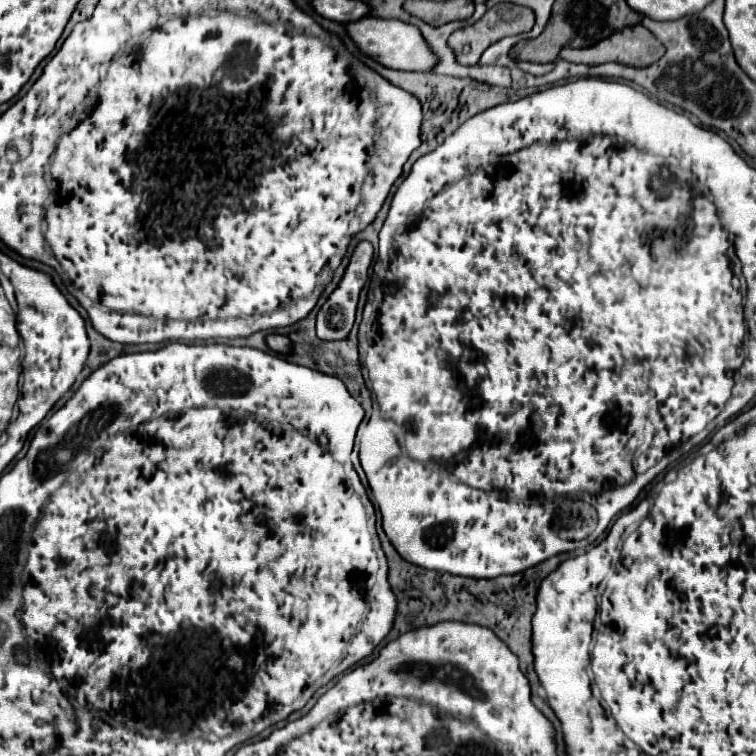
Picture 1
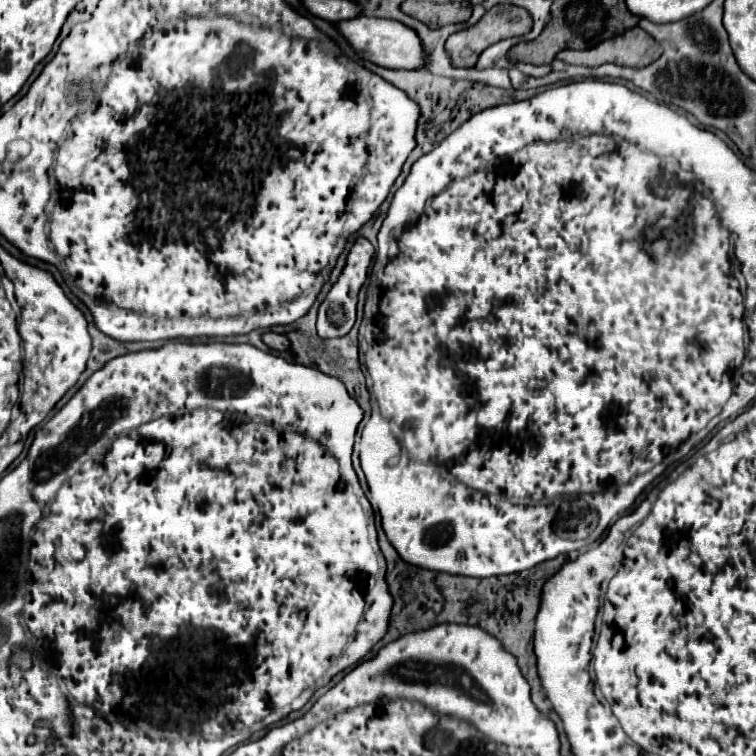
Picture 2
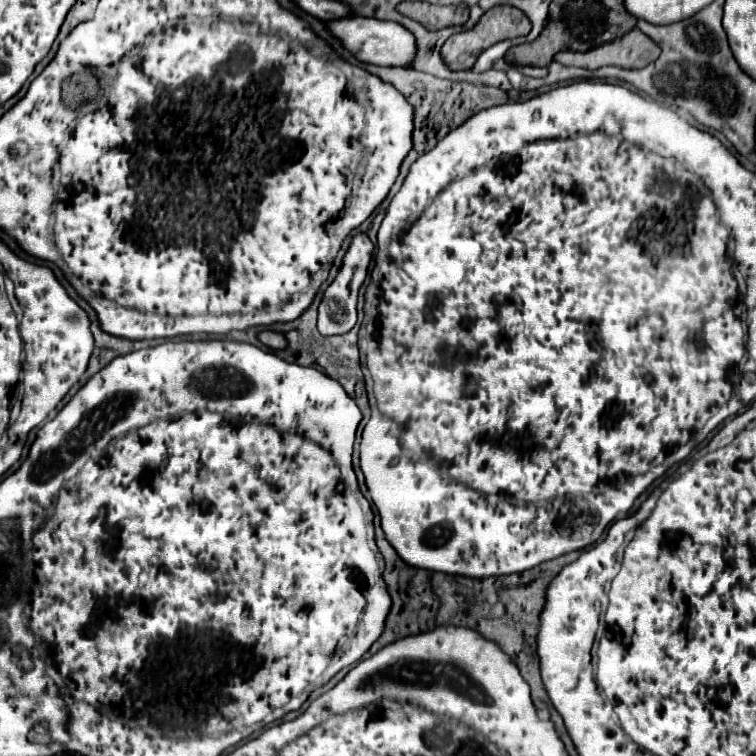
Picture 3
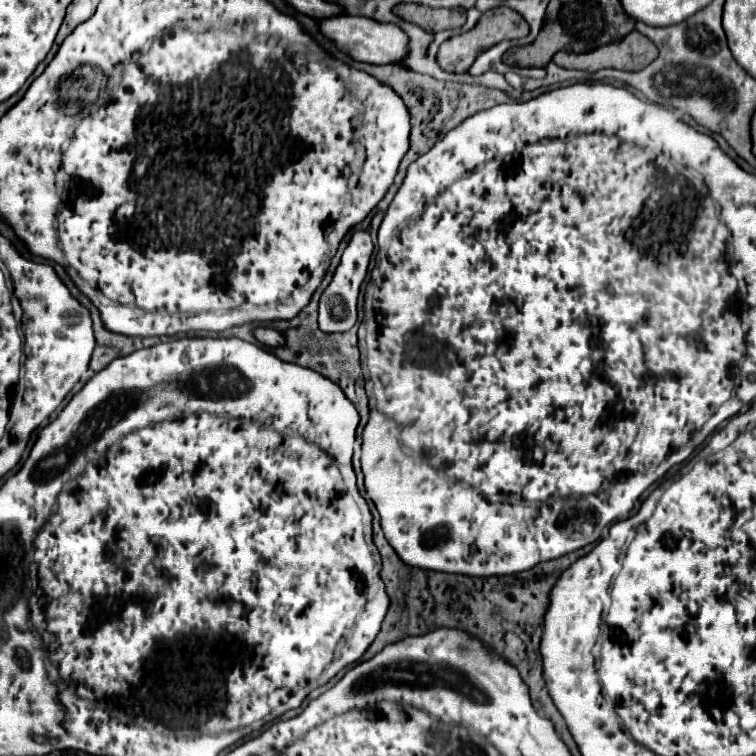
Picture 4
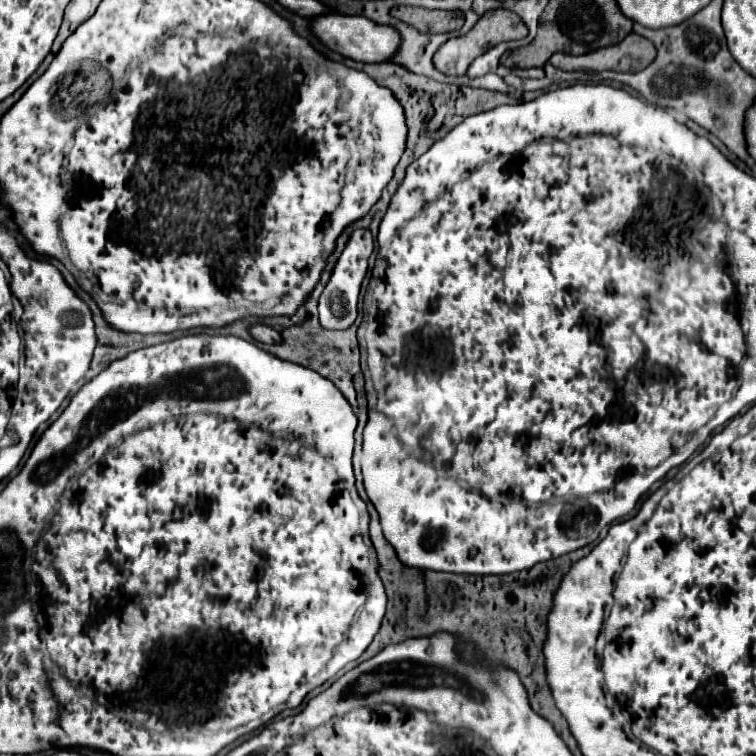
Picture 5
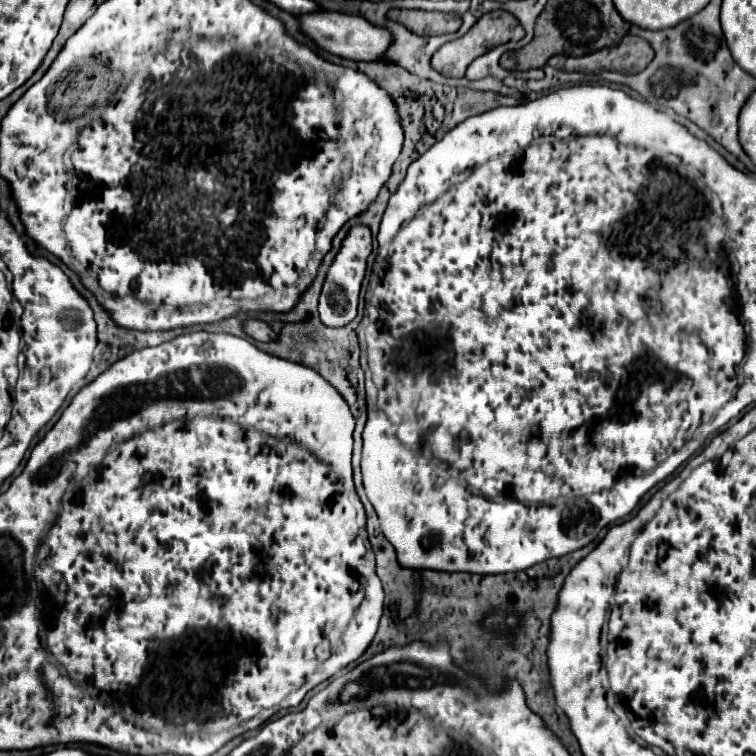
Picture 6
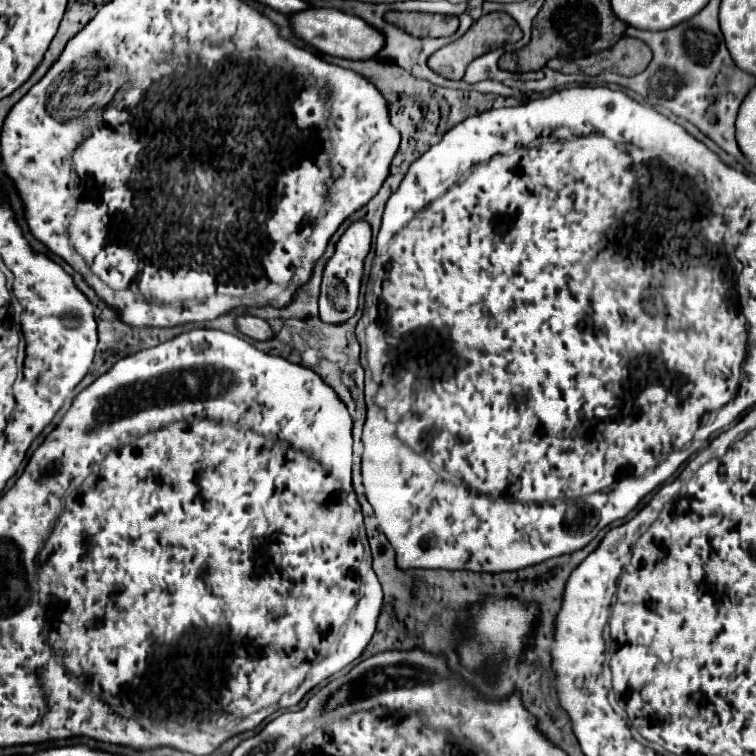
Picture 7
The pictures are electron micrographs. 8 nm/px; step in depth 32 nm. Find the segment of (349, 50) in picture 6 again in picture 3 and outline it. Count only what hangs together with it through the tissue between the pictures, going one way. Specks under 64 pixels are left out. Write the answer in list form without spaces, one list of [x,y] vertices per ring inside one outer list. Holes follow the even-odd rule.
[[[348,16],[348,18],[326,22],[326,28],[360,62],[368,62],[376,66],[410,66],[414,58],[414,50],[416,50],[414,36],[396,22],[384,22],[376,18],[364,18],[364,16]]]

